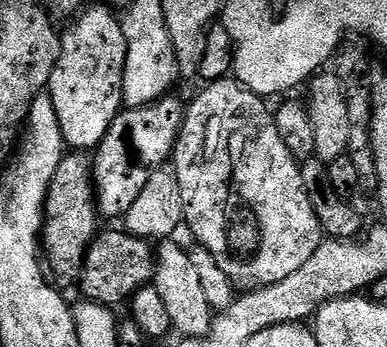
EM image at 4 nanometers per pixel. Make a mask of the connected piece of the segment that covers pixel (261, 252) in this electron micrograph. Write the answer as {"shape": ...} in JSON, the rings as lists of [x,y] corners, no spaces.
{"shape":[[[220,80],[204,85],[202,88],[204,90],[186,107],[183,126],[179,130],[178,140],[175,141],[173,169],[181,188],[183,221],[186,229],[191,229],[191,234],[195,237],[194,241],[198,245],[204,246],[209,252],[209,256],[213,256],[213,260],[217,260],[221,272],[225,272],[225,276],[235,286],[236,291],[260,290],[285,280],[285,276],[293,276],[293,272],[302,268],[309,260],[309,256],[313,256],[313,252],[317,252],[319,243],[324,241],[325,235],[317,220],[317,212],[313,212],[313,204],[309,204],[309,192],[305,192],[300,163],[291,155],[289,148],[285,148],[285,140],[281,140],[281,132],[277,132],[274,113],[270,109],[267,111],[267,106],[263,103],[266,101],[260,95],[248,90],[238,80]]]}

